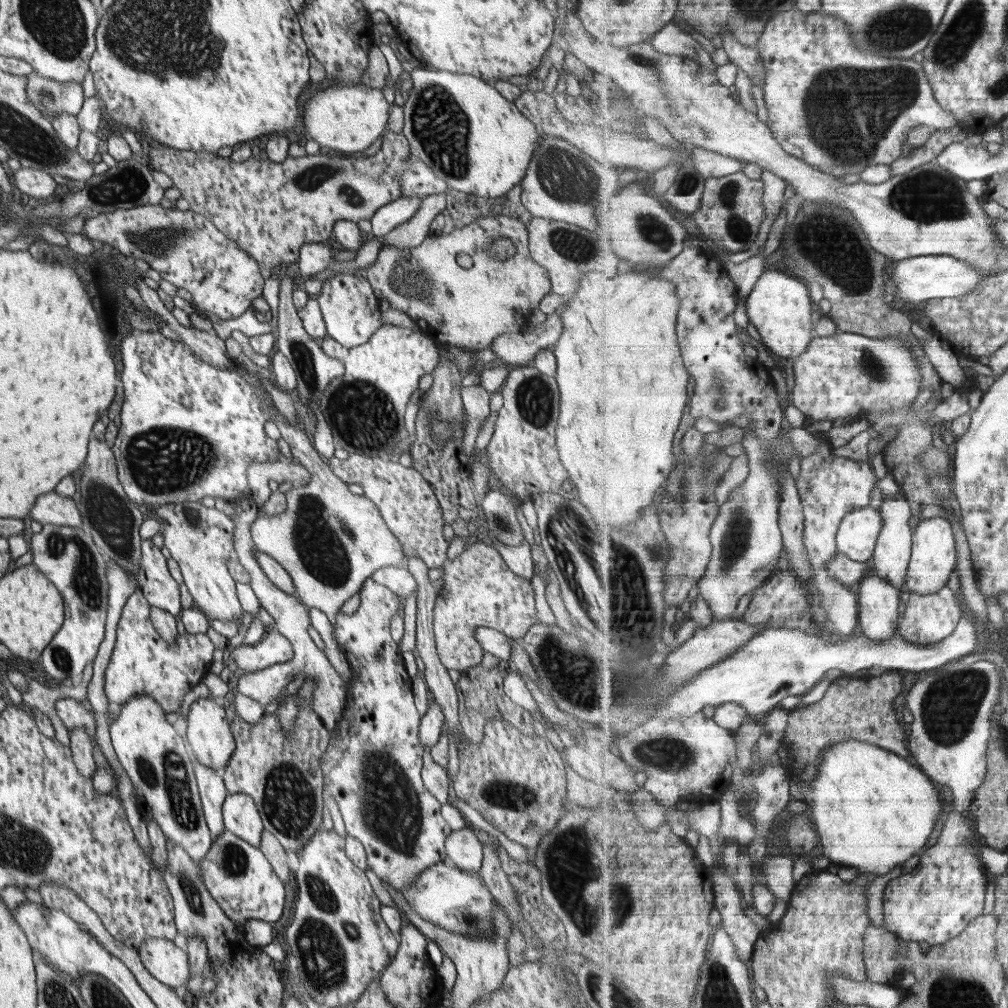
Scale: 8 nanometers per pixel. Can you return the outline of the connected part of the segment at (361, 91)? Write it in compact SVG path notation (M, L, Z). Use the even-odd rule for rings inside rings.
M361 83L354 86L335 84L324 86L304 102L303 123L306 137L320 146L328 146L332 152L348 152L349 156L366 153L366 148L374 144L387 131L390 103L382 94L382 89L374 89Z

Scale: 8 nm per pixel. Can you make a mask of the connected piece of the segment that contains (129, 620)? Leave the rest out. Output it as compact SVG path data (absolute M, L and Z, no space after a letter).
M140 590L132 593L116 627L115 645L105 672L109 702L124 704L131 698L148 696L168 712L178 712L185 694L207 675L214 658L214 644L206 633L177 633L175 644L166 642L154 628L150 604Z

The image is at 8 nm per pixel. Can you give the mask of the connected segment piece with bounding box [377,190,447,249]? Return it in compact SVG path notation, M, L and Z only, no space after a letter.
M447 190L440 194L423 198L421 207L414 213L413 218L391 230L384 236L378 236L384 247L399 249L415 248L422 244L423 239L430 234L430 224L437 214L444 213L446 208Z

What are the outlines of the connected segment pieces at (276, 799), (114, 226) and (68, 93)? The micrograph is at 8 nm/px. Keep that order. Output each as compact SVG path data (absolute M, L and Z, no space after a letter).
M308 679L298 689L296 695L303 700L303 706L295 718L295 730L291 734L281 729L275 713L263 714L258 724L250 724L245 713L236 715L230 722L231 733L235 738L235 751L228 761L223 776L226 790L232 794L247 794L254 799L264 829L280 842L286 852L302 850L323 824L324 783L320 758L329 745L331 734L312 707L306 705L306 702L312 698L314 689L315 682L312 679Z
M158 204L89 214L84 221L82 234L94 243L100 241L110 244L126 256L147 262L151 268L159 272L164 280L168 280L178 288L188 290L193 296L194 308L204 316L216 314L218 318L224 320L238 318L246 312L247 308L261 300L265 278L260 272L258 261L242 250L237 242L231 241L225 234L222 234L209 218L193 210L182 211L175 207L166 209Z
M32 71L28 74L26 94L28 100L50 119L60 113L76 115L82 108L85 100L82 83L61 83L42 77Z

